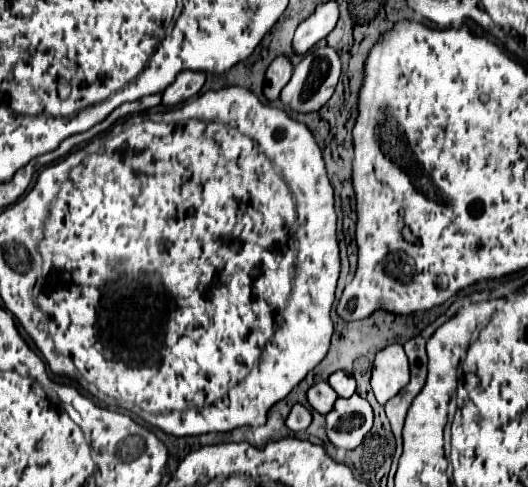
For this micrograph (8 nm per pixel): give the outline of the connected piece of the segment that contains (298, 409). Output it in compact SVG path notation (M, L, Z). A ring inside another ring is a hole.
M295 403L287 417L287 427L297 433L297 431L305 431L309 425L311 425L311 411L301 403Z

